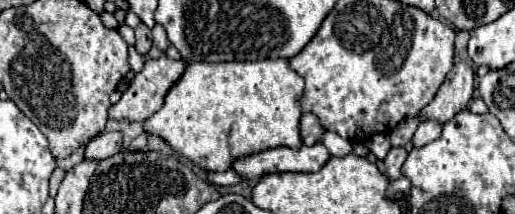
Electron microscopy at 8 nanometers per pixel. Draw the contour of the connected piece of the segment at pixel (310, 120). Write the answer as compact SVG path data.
M304 113L300 119L300 133L302 133L302 143L304 145L314 145L322 139L324 135L324 127L320 123L320 119L314 113Z

